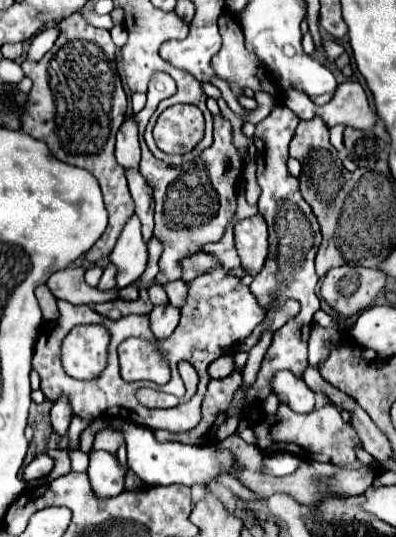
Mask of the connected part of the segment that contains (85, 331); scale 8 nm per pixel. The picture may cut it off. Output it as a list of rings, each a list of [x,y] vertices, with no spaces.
[[[100,324],[76,326],[62,344],[64,370],[74,378],[96,378],[106,366],[110,334]]]

